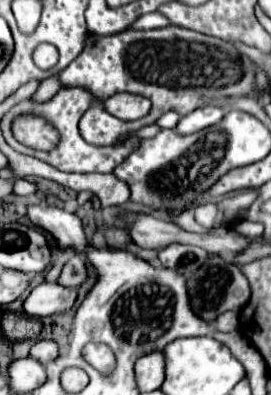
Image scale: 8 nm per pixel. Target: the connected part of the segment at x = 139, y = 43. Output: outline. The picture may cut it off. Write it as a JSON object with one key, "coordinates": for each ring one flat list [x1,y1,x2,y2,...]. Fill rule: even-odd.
{"coordinates":[[164,27,164,29,152,29,152,31,136,31,128,29,116,35,88,35,82,53,64,69,58,73,58,79,62,87,86,87,94,95,94,103,80,119,80,135,90,145,112,145,122,133,136,131,144,125,156,123,156,119,166,111,176,111,180,115,188,115,190,111,204,107,210,97,236,97,236,95,250,95,254,93,254,67,252,61,246,55,240,55,228,41,202,35,192,29,182,27],[116,93,140,93,144,97,150,97,152,109,144,119,138,121,122,121,118,117,112,117,104,109,104,101]]}

